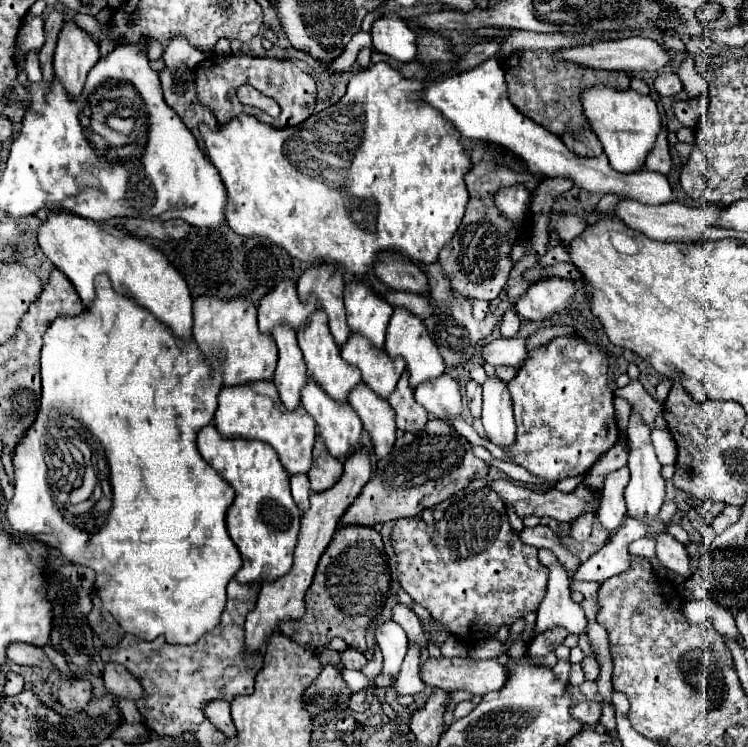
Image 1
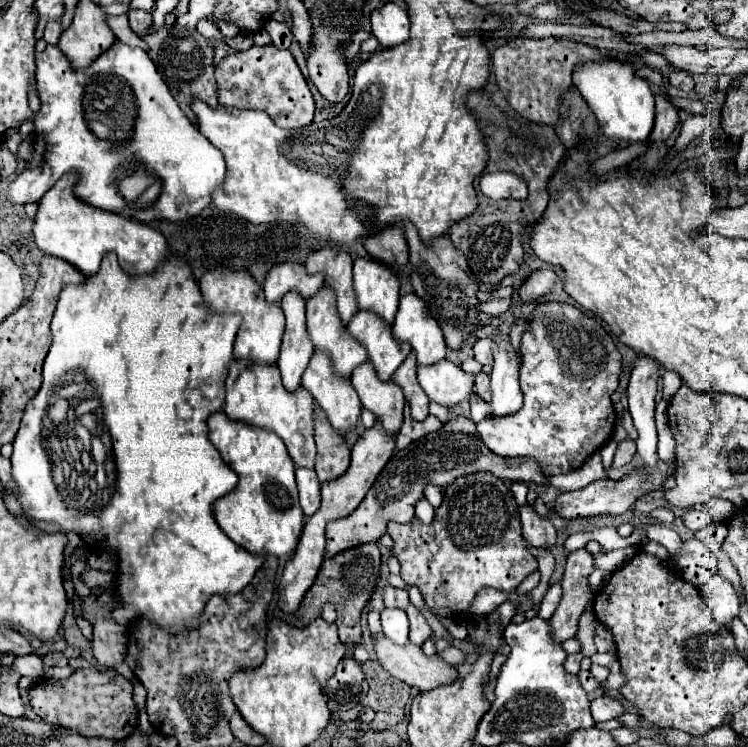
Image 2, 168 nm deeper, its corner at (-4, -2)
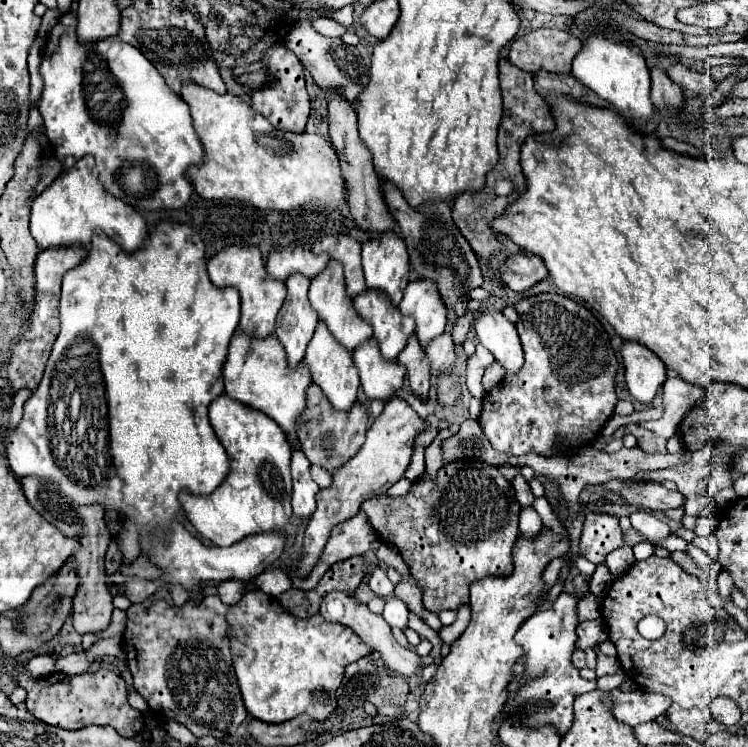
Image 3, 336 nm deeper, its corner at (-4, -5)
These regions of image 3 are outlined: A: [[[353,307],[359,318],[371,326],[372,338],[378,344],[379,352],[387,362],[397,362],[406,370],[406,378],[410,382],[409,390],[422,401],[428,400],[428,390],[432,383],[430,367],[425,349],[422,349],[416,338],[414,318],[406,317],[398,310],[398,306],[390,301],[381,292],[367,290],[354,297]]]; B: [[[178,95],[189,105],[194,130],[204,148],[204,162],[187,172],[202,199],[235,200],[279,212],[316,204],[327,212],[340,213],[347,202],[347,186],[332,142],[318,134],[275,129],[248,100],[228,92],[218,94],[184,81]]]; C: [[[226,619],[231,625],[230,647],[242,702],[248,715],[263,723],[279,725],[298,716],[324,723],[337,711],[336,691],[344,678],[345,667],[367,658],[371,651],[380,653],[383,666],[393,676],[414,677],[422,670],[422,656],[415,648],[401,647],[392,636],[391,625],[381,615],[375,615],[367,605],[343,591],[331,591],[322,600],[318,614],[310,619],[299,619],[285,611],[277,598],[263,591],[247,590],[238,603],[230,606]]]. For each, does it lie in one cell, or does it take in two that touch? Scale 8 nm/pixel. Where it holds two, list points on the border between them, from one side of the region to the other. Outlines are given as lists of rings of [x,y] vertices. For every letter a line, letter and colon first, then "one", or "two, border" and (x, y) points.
A: two, border (414, 334), (406, 341), (404, 348), (396, 357), (397, 361)
B: one
C: two, border (319, 612), (329, 622), (338, 622), (347, 626), (371, 650)

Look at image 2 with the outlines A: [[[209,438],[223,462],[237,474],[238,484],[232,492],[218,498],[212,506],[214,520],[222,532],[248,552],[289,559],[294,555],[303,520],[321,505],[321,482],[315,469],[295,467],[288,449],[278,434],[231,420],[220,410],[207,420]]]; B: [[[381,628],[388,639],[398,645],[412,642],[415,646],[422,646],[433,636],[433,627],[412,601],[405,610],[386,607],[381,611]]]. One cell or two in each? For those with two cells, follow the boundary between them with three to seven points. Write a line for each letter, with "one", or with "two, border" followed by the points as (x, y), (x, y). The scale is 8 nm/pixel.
A: two, border (295, 467), (294, 479), (298, 493), (298, 503), (306, 517)
B: two, border (405, 610), (408, 618), (409, 641)

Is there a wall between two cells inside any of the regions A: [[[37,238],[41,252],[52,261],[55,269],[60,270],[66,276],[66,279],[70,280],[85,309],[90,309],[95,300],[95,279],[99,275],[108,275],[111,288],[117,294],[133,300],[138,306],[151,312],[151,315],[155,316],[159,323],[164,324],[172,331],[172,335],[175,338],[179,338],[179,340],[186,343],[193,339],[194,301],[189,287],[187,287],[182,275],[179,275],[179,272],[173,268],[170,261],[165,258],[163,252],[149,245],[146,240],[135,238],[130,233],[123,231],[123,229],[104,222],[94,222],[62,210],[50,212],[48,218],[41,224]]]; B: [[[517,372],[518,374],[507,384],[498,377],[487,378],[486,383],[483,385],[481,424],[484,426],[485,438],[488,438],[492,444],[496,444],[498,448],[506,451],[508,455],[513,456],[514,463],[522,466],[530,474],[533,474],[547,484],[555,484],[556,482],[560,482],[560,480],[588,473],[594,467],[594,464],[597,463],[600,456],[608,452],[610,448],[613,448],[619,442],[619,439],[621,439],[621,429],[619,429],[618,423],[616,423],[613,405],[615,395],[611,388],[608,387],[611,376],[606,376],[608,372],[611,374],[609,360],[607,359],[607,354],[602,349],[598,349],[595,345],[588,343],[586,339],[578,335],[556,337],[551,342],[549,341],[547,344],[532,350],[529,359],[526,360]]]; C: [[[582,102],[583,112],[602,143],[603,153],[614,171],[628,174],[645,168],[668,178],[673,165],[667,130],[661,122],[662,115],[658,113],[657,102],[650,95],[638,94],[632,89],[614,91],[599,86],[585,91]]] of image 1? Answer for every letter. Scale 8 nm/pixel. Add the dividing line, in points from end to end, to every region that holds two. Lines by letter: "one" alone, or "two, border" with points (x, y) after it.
A: one
B: two, border (507, 384), (507, 392), (512, 403), (516, 440), (505, 450)
C: two, border (664, 128), (657, 135), (652, 150), (645, 160), (644, 167)

